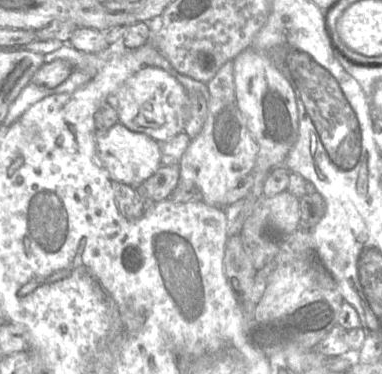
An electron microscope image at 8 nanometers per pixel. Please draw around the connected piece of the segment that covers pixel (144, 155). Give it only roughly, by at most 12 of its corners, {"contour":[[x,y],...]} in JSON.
{"contour":[[119,122],[97,131],[112,182],[137,186],[161,166],[161,144]]}

